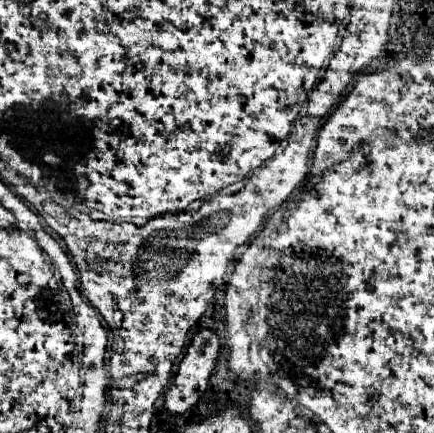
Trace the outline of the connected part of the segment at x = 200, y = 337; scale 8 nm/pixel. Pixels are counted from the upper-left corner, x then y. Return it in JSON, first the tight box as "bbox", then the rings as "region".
{"bbox":[165,329,221,415],"region":[[[201,329],[193,337],[193,341],[191,341],[191,345],[189,345],[183,361],[179,363],[179,369],[177,369],[177,375],[175,375],[175,383],[169,385],[169,389],[165,393],[165,409],[167,411],[179,415],[179,413],[185,413],[191,405],[195,405],[199,401],[199,397],[207,389],[207,383],[209,383],[211,371],[215,369],[219,351],[221,351],[221,341],[219,341],[217,331],[213,331],[213,329]]]}

